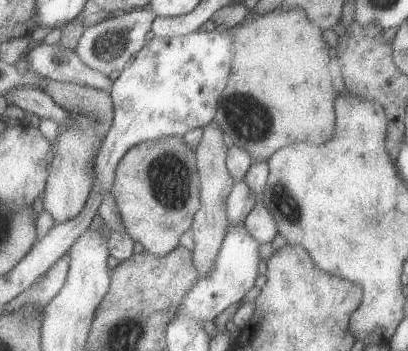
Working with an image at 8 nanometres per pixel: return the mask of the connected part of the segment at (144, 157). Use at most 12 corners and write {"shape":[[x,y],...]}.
{"shape":[[140,143],[113,193],[128,232],[172,254],[203,205],[197,149]]}

